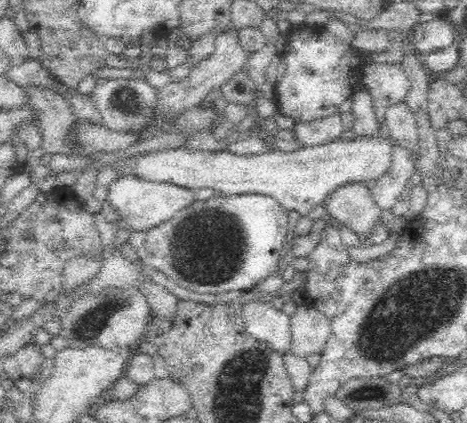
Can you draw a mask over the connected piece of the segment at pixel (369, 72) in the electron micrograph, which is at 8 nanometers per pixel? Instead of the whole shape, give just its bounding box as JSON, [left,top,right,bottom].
[361,62,410,127]

